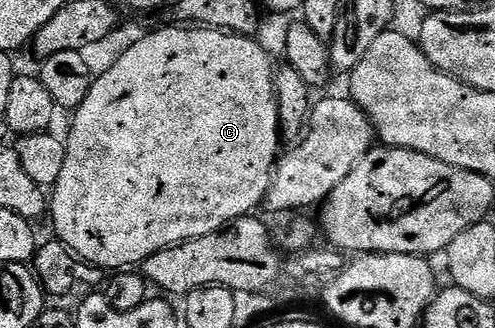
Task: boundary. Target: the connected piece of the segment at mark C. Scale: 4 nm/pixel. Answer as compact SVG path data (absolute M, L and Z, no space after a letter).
M174 24L175 26L167 26L164 30L155 30L152 34L147 34L144 38L139 38L103 75L96 77L89 88L89 96L85 96L85 100L81 105L73 111L75 118L71 122L71 131L65 134L65 164L61 168L61 176L57 176L57 184L49 194L49 219L55 225L54 237L63 245L71 249L72 254L76 258L87 263L88 266L98 266L104 272L118 272L128 268L138 267L146 258L153 256L157 252L161 252L170 246L178 246L180 242L188 242L194 238L201 236L209 236L216 234L218 230L222 230L235 223L238 218L246 218L254 215L258 206L264 205L267 193L271 187L271 176L275 173L275 163L280 157L281 135L279 132L279 109L277 108L277 96L275 95L275 71L276 67L271 66L271 58L267 55L267 50L261 43L255 42L254 37L244 36L242 34L233 34L225 30L208 30L206 28L192 28L187 24Z

